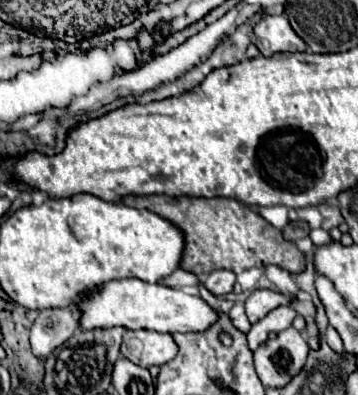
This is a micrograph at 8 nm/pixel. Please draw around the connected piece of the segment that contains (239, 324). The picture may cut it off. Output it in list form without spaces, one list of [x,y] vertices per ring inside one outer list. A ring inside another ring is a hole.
[[[235,304],[235,306],[231,308],[229,318],[231,318],[233,326],[235,326],[235,328],[239,328],[239,332],[243,332],[243,334],[247,334],[247,332],[249,332],[251,324],[249,324],[249,320],[247,320],[245,310],[243,310],[243,306],[241,306],[241,304]]]

